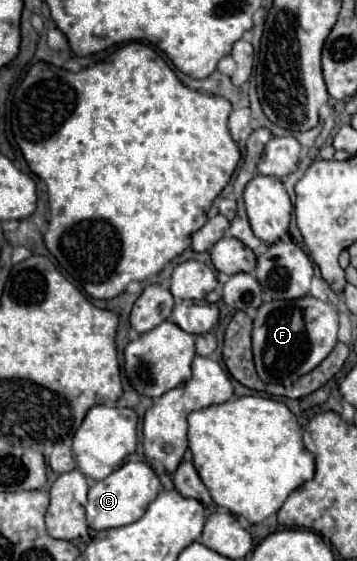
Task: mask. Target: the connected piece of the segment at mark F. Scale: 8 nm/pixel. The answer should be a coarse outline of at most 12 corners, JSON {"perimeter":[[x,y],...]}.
{"perimeter":[[268,302],[252,330],[260,380],[294,382],[336,346],[338,312]]}

